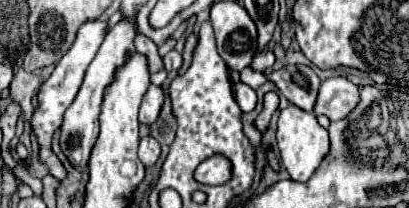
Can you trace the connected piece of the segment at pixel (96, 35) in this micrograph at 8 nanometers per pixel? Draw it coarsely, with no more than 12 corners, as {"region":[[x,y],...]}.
{"region":[[105,20],[85,22],[69,52],[43,82],[33,132],[57,180],[65,168],[51,136],[95,58]]}

